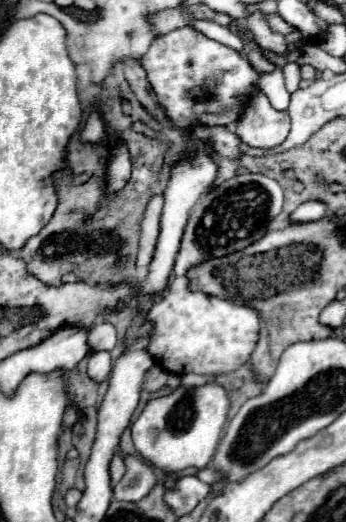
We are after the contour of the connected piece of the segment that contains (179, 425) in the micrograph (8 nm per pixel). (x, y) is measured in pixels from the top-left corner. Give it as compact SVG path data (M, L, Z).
M206 383L196 389L174 389L166 397L152 399L132 425L132 441L138 453L164 471L186 467L204 469L216 453L228 415L228 393L220 385Z

